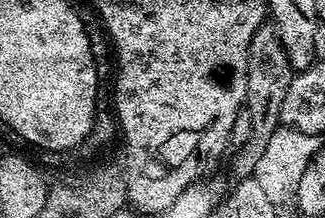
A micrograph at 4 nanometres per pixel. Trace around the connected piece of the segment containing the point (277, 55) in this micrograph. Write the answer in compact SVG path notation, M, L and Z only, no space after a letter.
M264 22L252 34L250 53L246 63L246 102L244 108L252 120L251 140L233 154L234 161L230 168L235 177L253 177L256 162L260 162L260 154L264 154L264 146L268 146L268 138L280 126L280 106L284 106L284 94L288 94L288 86L295 76L294 67L288 62L288 54L284 54L284 46L278 37L278 27L273 22Z

